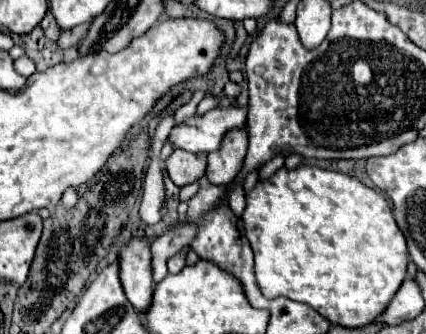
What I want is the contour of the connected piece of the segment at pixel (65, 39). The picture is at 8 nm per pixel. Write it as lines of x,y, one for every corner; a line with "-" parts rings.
83,23
83,25
77,25
77,27
69,29
69,31
63,31
63,33
59,35
57,45
59,45
63,51
69,49
69,47
73,47
73,45
77,45
77,43
85,37
87,29
89,29
89,23

